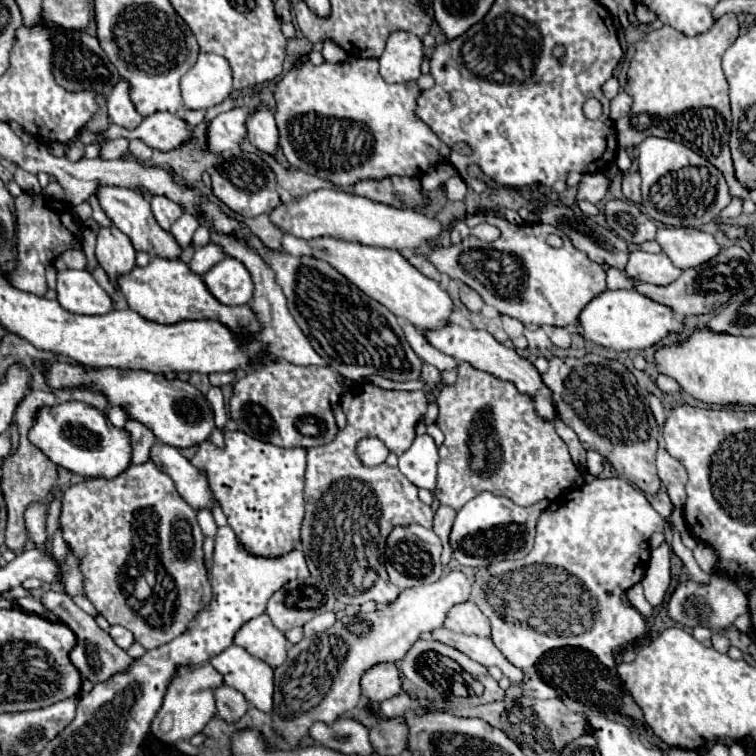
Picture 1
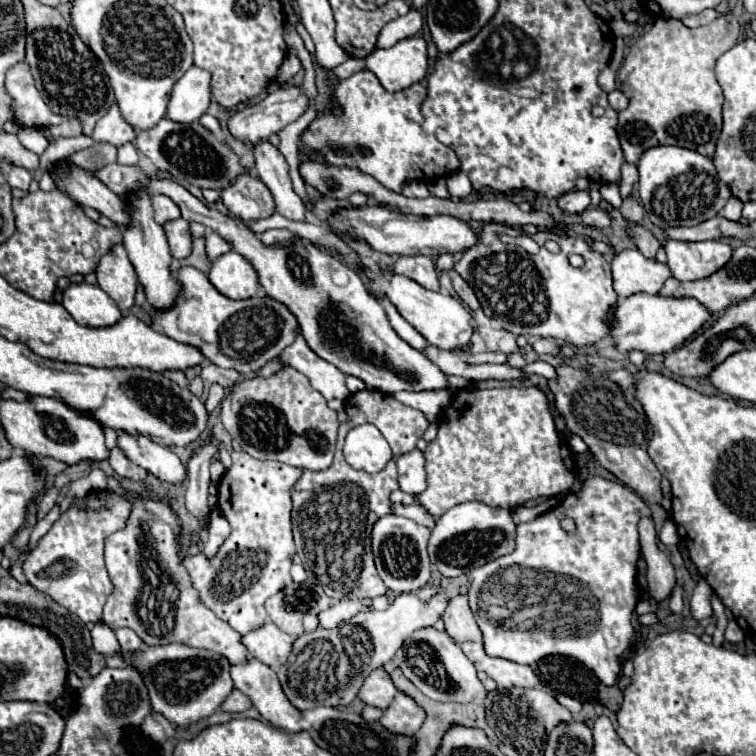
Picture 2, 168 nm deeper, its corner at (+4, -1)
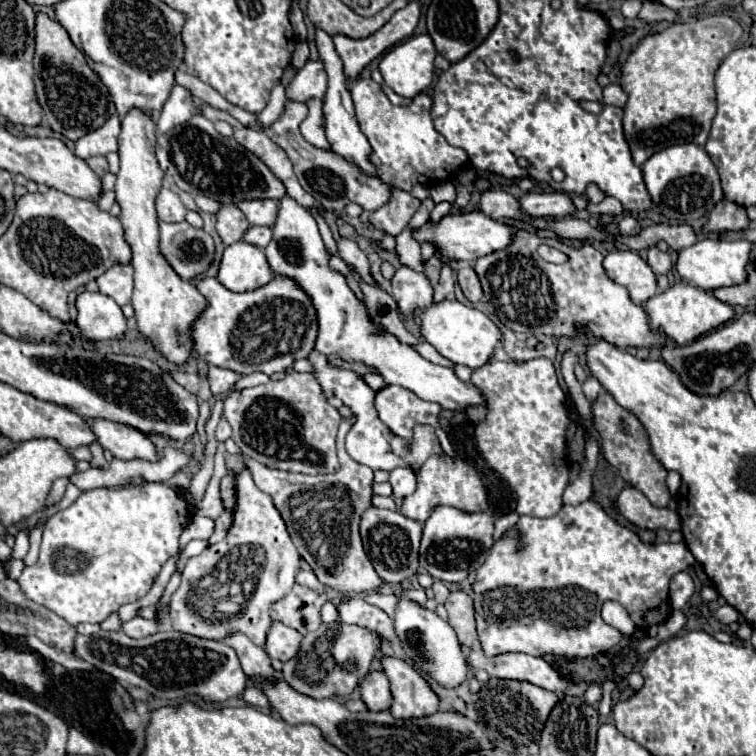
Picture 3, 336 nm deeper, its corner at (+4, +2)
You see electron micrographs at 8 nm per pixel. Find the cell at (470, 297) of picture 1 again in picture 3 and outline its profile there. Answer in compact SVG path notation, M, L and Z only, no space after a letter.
M463 265L459 267L457 271L457 279L459 279L459 285L465 293L465 297L473 303L481 301L483 299L483 289L481 289L481 283L479 283L479 277L475 275L475 269L471 265Z

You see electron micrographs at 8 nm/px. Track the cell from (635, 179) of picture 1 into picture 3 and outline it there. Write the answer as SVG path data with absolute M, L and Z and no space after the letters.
M623 215L623 219L619 221L619 233L621 235L639 235L641 227L639 227L639 221L633 217L633 215Z

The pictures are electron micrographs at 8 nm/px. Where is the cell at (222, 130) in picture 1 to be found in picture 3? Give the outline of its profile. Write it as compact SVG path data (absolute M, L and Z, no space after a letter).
M309 61L291 81L287 87L287 97L305 103L311 97L323 97L323 91L327 91L327 73L323 71L323 63Z

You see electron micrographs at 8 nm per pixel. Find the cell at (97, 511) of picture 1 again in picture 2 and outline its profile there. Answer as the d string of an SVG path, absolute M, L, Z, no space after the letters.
M145 484L135 498L105 488L83 498L75 498L73 506L87 510L87 498L101 494L117 494L131 502L127 526L105 538L105 566L113 582L113 592L105 602L103 622L113 630L121 626L135 630L147 646L179 642L191 648L205 648L223 654L231 664L239 664L249 658L247 648L241 644L241 634L199 602L199 592L191 586L191 576L183 566L183 558L179 558L177 538L183 536L183 528L173 508L165 500L159 500L157 492L149 484Z

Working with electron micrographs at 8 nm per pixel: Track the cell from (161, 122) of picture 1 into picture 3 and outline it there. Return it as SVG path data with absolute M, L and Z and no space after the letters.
M193 115L187 123L171 129L165 135L157 137L157 161L161 169L175 181L175 185L181 191L187 191L191 195L205 195L211 197L223 205L227 203L241 203L247 199L273 199L279 201L287 195L287 189L283 187L281 179L273 175L273 171L251 151L247 151L243 145L239 145L233 137L223 137L215 131L213 123L205 119L203 115Z

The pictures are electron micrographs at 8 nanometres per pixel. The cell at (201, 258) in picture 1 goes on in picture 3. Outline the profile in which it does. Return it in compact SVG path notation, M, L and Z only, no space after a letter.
M225 205L217 211L217 231L225 245L241 241L247 227L249 221L245 219L245 215L239 211L237 205Z

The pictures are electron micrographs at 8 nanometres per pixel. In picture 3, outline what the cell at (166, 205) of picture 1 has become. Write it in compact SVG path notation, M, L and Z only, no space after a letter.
M163 187L157 195L157 217L167 223L177 223L185 219L187 209L183 207L181 199L167 187Z

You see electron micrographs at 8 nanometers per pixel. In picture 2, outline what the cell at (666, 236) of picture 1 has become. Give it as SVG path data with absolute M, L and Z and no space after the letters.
M667 240L663 248L667 252L667 264L677 280L705 278L723 268L733 254L733 248L719 240L705 242Z

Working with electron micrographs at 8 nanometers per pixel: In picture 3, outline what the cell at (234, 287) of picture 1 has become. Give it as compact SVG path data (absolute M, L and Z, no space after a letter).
M237 241L223 251L219 267L219 283L231 291L253 291L267 285L275 273L271 271L265 253L245 241Z

